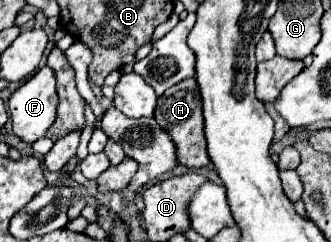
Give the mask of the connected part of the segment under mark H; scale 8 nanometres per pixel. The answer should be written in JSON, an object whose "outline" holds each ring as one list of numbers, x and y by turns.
{"outline":[[185,78,181,84,175,84,173,88,167,88,157,100,157,112,155,120,159,122,161,128,169,130,173,136,173,142,177,144,177,160,179,164,187,168,201,168,209,164,207,156,207,142,205,142,205,126,203,126,203,110,201,110,201,94,197,88,195,78]]}

